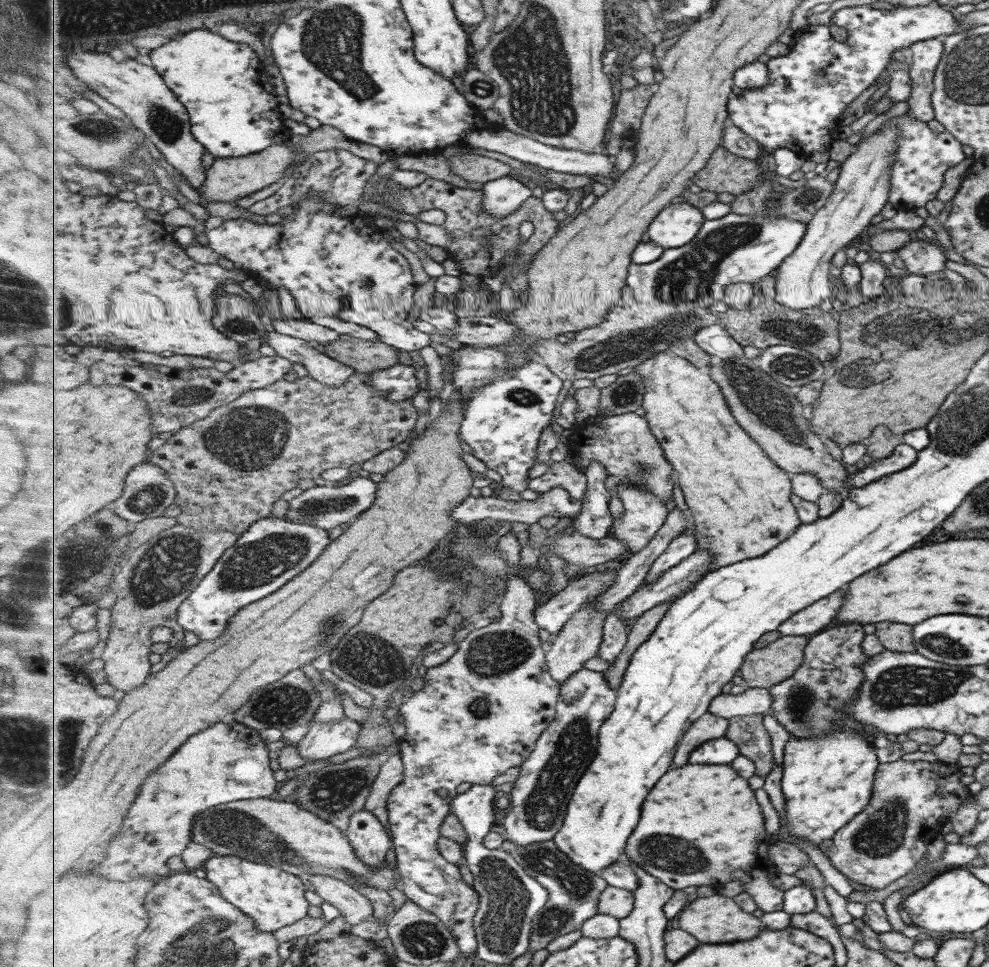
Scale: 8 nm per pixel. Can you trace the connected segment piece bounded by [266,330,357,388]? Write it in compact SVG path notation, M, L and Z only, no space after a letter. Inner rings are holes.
M273 330L268 334L266 342L278 355L301 364L309 376L334 386L333 388L341 388L349 377L357 373L353 368L317 351L314 344L301 338L279 334Z

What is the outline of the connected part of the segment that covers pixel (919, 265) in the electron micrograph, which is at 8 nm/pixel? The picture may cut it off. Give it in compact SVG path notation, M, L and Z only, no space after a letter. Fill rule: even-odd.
M917 239L901 248L896 249L895 258L903 261L908 273L922 276L930 272L939 272L944 269L945 254L940 247L927 243L927 240Z

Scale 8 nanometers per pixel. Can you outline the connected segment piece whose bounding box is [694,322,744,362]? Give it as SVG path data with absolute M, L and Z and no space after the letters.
M718 322L701 329L695 335L694 340L705 351L714 353L717 360L727 362L731 358L744 357L743 346Z

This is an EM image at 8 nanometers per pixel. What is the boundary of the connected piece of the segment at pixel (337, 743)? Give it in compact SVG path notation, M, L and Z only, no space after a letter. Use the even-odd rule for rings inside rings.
M343 717L340 721L332 723L313 723L305 738L297 744L300 753L308 760L308 762L323 761L325 758L331 758L335 754L347 752L355 747L361 725L351 720L351 718Z

